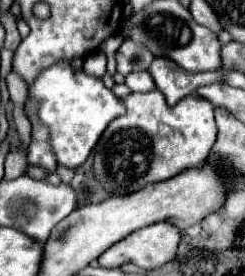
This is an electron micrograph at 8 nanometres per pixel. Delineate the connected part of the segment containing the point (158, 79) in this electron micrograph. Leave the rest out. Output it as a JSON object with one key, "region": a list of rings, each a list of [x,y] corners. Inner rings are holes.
{"region":[[[155,57],[155,61],[149,67],[149,73],[153,73],[157,89],[165,95],[167,103],[173,107],[183,97],[195,93],[203,85],[221,83],[223,75],[229,73],[229,69],[221,67],[219,71],[205,71],[205,73],[189,73],[181,69],[177,63],[173,63],[169,57]]]}

